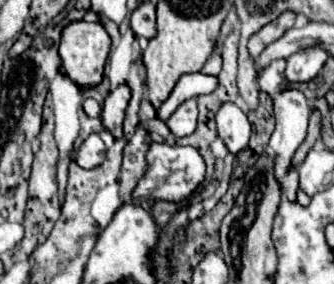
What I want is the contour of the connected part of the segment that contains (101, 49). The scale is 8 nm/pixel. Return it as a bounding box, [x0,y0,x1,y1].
[59,20,111,86]

